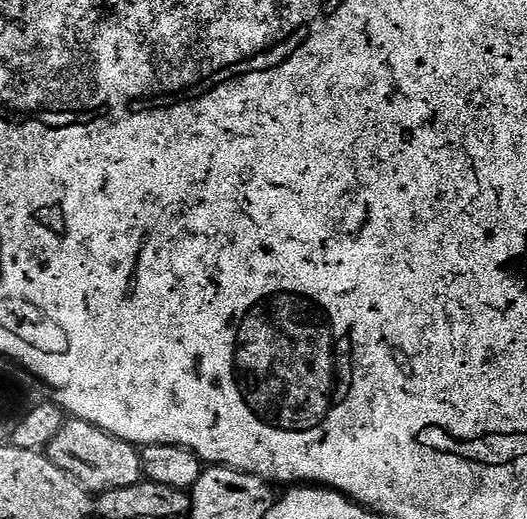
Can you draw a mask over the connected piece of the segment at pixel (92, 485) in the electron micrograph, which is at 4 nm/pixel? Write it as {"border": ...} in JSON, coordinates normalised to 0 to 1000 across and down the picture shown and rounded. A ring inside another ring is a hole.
{"border":[[[139,803],[127,805],[118,825],[95,854],[83,863],[85,875],[108,896],[125,915],[135,915],[152,936],[161,938],[173,950],[203,946],[205,942],[235,942],[235,934],[258,934],[269,929],[269,881],[264,863],[256,855],[235,850],[182,819],[175,819],[157,807]]]}

